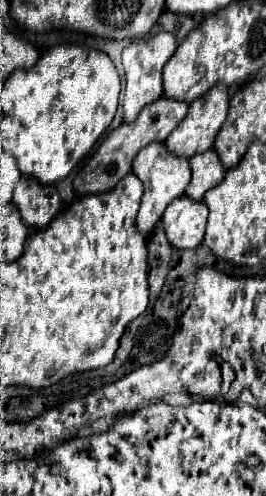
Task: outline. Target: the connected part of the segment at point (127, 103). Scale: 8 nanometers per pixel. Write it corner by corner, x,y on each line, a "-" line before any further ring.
158,32
148,40
134,40
124,48
122,62
126,72
126,94
124,94
124,122
134,122
142,108
162,96
162,68
176,52
178,42
170,32

